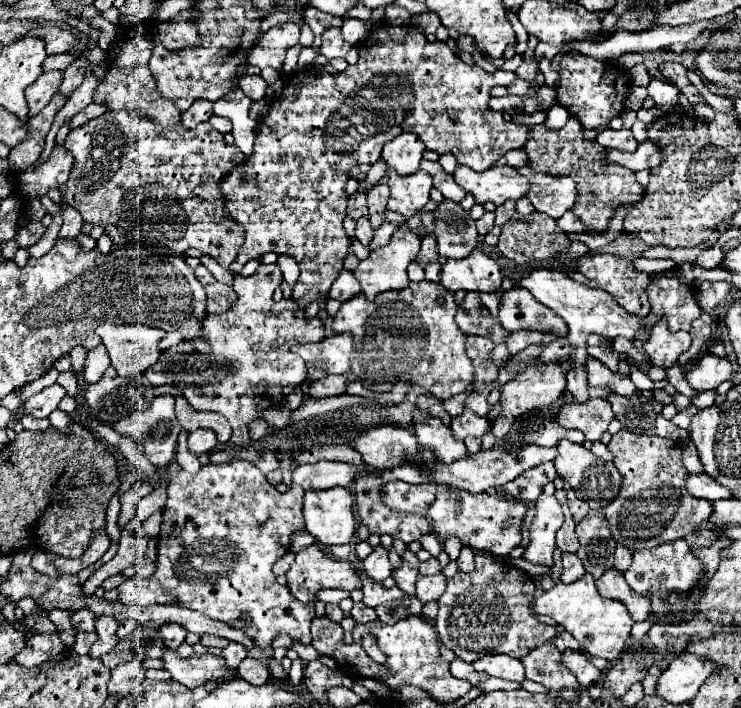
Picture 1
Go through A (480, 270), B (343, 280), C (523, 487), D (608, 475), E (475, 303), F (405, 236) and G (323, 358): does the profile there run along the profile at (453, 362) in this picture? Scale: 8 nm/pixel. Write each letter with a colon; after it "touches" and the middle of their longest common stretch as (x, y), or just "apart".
A: touches (445, 288)
B: touches (352, 297)
C: apart
D: apart
E: touches (457, 324)
F: touches (383, 291)
G: touches (352, 345)

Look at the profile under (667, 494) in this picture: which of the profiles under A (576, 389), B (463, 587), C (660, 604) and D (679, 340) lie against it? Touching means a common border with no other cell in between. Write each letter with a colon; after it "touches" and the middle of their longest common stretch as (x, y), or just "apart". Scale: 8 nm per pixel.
A: apart
B: apart
C: touches (658, 545)
D: apart

